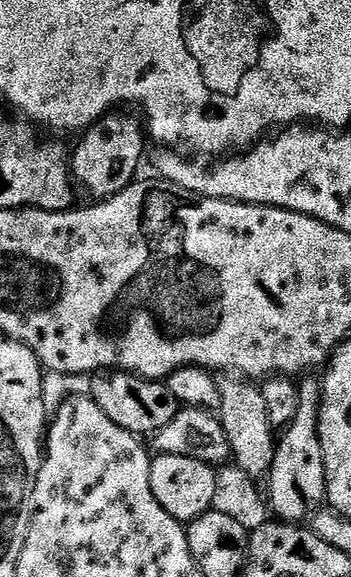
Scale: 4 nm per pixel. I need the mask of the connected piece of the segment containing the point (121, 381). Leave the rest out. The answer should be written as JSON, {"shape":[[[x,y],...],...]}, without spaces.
{"shape":[[[100,371],[92,377],[92,400],[118,423],[118,427],[129,429],[137,435],[155,435],[160,432],[170,419],[182,408],[179,401],[170,395],[167,384],[160,379],[137,377],[134,373],[121,373],[119,371]]]}

